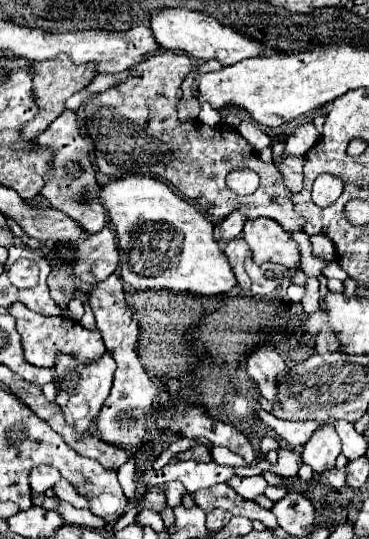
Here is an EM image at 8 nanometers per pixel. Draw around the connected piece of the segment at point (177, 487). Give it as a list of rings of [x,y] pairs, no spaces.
[[[171,481],[171,483],[165,483],[165,485],[161,485],[161,487],[165,489],[167,505],[169,505],[169,507],[177,507],[177,505],[181,505],[183,495],[187,493],[187,489],[185,489],[179,481]]]

